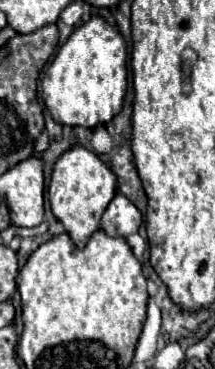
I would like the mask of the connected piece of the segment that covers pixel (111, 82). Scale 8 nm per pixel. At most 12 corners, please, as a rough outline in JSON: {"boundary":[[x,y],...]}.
{"boundary":[[101,16],[75,28],[47,68],[59,124],[121,112],[127,46]]}

